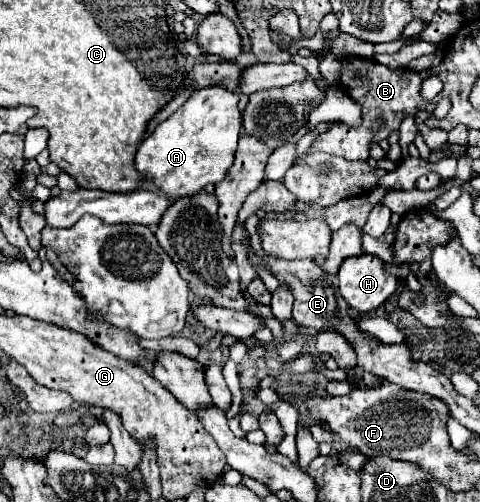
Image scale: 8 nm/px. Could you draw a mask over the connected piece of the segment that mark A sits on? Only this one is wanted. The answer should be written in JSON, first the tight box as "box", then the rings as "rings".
{"box":[134,86,240,200],"rings":[[[222,86],[198,90],[138,146],[134,168],[152,178],[156,188],[170,200],[196,194],[206,184],[220,182],[226,176],[226,170],[234,162],[240,128],[238,94],[222,90]]]}

